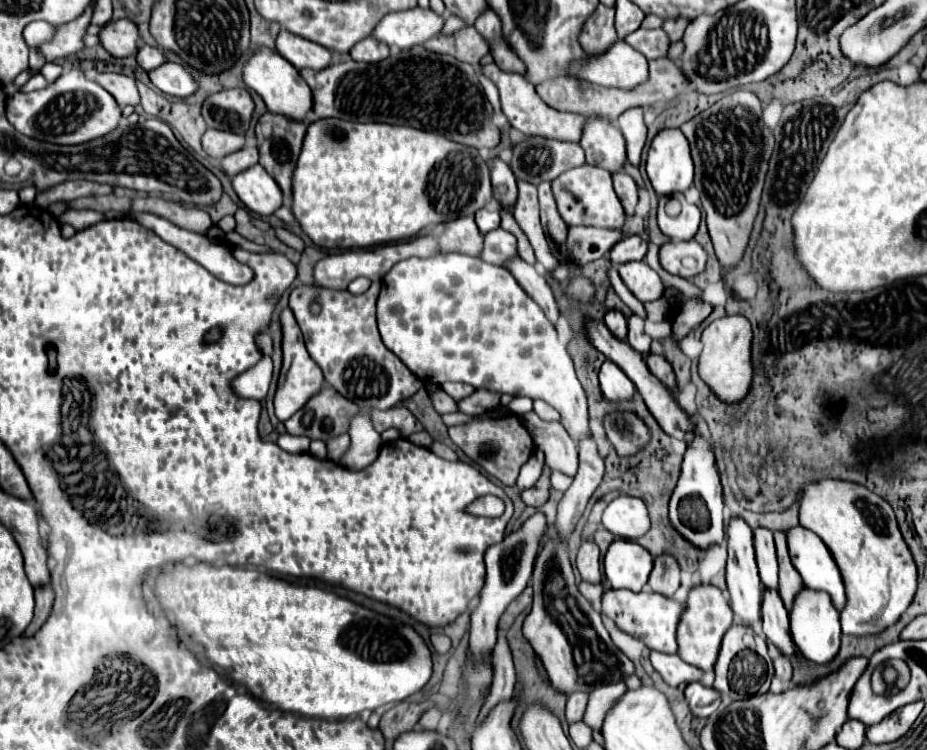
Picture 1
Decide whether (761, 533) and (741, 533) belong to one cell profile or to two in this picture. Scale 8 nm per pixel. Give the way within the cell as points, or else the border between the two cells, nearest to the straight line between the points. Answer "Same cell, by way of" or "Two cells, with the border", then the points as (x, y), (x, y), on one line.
Two cells, with the border (753, 530), (753, 544), (755, 549), (756, 565), (758, 566), (761, 582), (763, 583), (763, 586), (765, 588)

